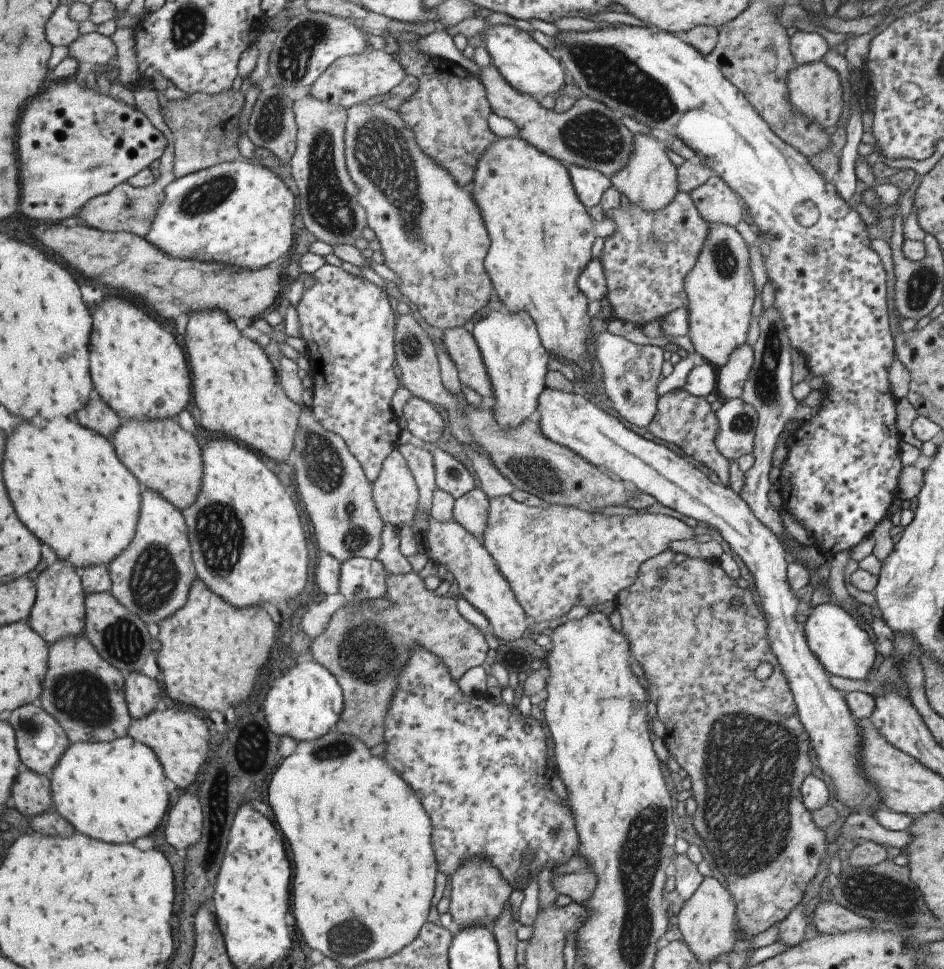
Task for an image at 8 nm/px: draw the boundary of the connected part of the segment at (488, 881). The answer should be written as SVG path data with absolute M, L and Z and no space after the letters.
M472 857L450 876L451 891L448 913L452 918L452 927L487 927L494 922L504 908L511 888L500 877L495 867L484 859Z

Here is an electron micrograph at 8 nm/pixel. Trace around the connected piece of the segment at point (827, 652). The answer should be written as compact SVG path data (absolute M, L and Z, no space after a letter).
M819 603L808 611L810 614L801 619L803 636L807 648L824 670L829 674L854 681L867 679L875 671L877 661L880 659L871 633L859 627L845 610L835 604Z

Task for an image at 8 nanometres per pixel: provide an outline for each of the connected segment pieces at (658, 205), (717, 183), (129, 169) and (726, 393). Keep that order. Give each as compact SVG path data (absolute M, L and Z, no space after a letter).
M653 130L647 135L633 135L633 150L627 164L608 179L615 192L625 196L628 202L639 205L643 210L657 212L665 208L679 192L676 179L676 166L671 164L665 148L668 137Z
M715 174L689 194L695 210L707 223L734 227L743 218L742 202Z
M66 78L65 80L53 80L49 83L47 92L44 92L41 96L36 96L32 99L30 107L27 108L27 112L23 113L22 123L19 124L19 152L22 156L22 174L23 175L23 208L21 212L25 212L25 216L33 218L39 222L45 220L54 222L61 222L61 220L67 220L67 218L75 218L79 211L82 210L82 206L90 202L96 196L107 194L111 192L119 184L128 181L132 176L135 176L138 172L145 170L147 166L151 166L155 160L159 160L163 154L165 154L167 138L153 127L151 120L137 110L137 108L129 107L123 103L109 98L109 96L101 96L96 90L86 90L81 88L75 79Z
M743 343L736 346L729 353L726 363L719 367L715 390L721 393L725 400L740 398L752 360L752 348L747 343Z

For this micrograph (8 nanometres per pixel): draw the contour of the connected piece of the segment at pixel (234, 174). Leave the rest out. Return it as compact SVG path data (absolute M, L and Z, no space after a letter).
M239 159L224 162L178 179L176 178L171 184L168 184L165 190L165 197L162 198L161 207L159 207L151 230L145 238L165 254L177 259L197 259L204 263L225 263L226 265L239 267L245 271L254 271L255 269L265 268L269 266L269 264L273 264L273 262L277 262L277 260L291 253L296 241L296 230L293 227L293 222L297 222L295 220L295 196L293 192L287 188L287 184L285 184L279 176L275 176L269 168L249 164L249 160Z

